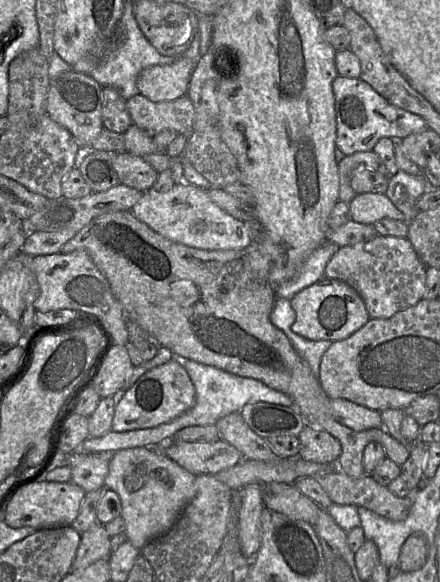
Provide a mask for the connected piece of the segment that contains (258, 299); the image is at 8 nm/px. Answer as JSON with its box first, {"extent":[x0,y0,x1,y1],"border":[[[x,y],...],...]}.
{"extent":[60,210,410,478],"border":[[[131,210],[113,211],[95,217],[63,244],[60,253],[67,254],[78,249],[85,250],[105,276],[127,318],[136,321],[159,346],[169,348],[173,357],[190,359],[238,376],[253,378],[287,394],[293,401],[293,407],[310,425],[326,430],[339,440],[342,452],[337,466],[340,471],[354,478],[367,475],[363,468],[363,453],[370,442],[380,443],[386,457],[399,466],[408,459],[410,447],[396,440],[384,426],[354,431],[333,418],[330,398],[319,378],[312,373],[283,331],[270,321],[270,313],[278,296],[268,282],[252,276],[248,249],[205,250],[189,247],[154,231],[137,219]]]}

